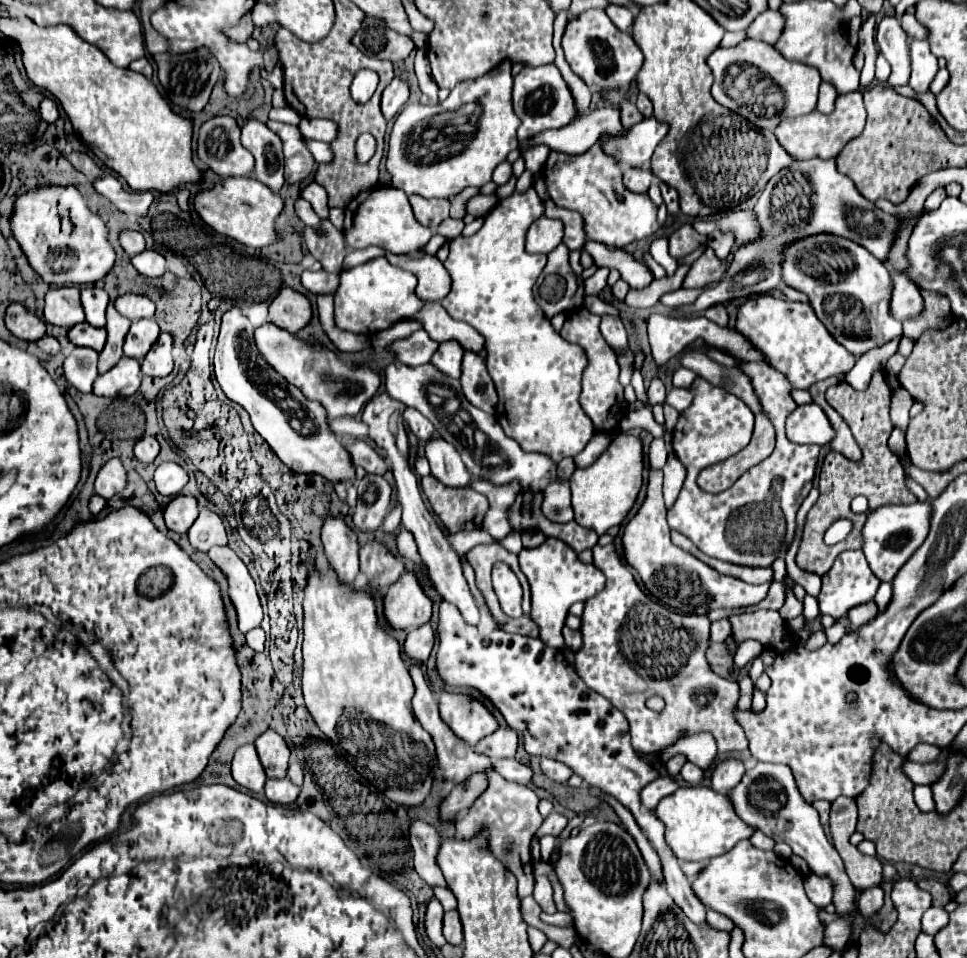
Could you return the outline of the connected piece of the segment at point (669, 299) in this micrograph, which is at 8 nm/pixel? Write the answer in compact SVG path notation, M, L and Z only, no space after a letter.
M712 284L712 285L710 285L710 286L706 287L706 288L704 288L704 289L684 289L684 288L681 287L681 288L678 289L678 290L675 290L675 291L672 291L672 292L668 292L668 293L662 295L661 298L659 299L659 302L660 302L662 305L667 306L667 307L670 307L670 308L680 307L680 306L683 306L683 305L690 305L690 304L692 304L692 303L695 302L695 300L697 299L697 297L698 297L705 289L707 289L707 288L709 288L709 287L713 287L713 286L715 286L715 285L716 285L716 284Z

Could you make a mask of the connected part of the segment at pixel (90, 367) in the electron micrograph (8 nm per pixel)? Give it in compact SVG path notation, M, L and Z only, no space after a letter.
M74 347L64 359L64 377L82 393L92 391L92 383L98 377L96 371L98 353L90 347Z

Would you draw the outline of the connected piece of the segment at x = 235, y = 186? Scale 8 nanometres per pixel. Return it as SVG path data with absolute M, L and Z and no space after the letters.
M226 177L218 181L214 187L200 189L194 195L194 211L202 217L206 225L254 249L278 241L274 221L280 215L282 207L284 207L282 197L274 195L266 185L258 183L254 177Z

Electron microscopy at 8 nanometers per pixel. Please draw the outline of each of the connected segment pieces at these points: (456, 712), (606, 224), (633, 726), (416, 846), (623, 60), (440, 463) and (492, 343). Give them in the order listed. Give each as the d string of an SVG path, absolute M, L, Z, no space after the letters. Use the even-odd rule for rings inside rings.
M442 693L440 717L446 725L450 725L454 735L458 735L468 745L476 745L482 737L498 729L498 723L488 713L488 709L480 701L468 695Z
M598 141L582 155L564 155L550 151L542 167L544 183L550 199L566 209L578 211L584 219L586 237L611 248L623 248L634 239L652 237L660 231L656 207L646 193L632 193L622 183L622 169L616 157L608 155Z
M594 545L592 553L594 565L606 575L606 587L584 603L580 625L582 647L574 651L574 669L590 689L604 695L618 711L622 711L629 723L631 743L636 753L652 755L664 749L666 745L674 745L682 737L690 737L704 731L714 735L718 753L748 749L748 739L734 719L738 683L718 677L704 657L710 629L708 617L680 615L642 593L628 567L624 567L620 557L616 555L614 545ZM652 695L660 695L666 701L662 713L654 713L646 707L646 699Z
M414 819L412 825L410 825L410 845L412 845L412 851L414 851L414 869L416 869L416 873L430 887L448 889L446 879L444 879L444 875L442 875L442 871L436 863L436 855L438 855L440 845L442 845L440 833L432 825Z
M604 9L584 11L572 23L568 23L562 37L562 49L572 71L580 75L586 85L596 85L614 105L620 107L620 119L626 129L644 119L636 105L626 101L626 89L634 81L638 67L642 65L642 51L638 51L638 45L634 43L634 39L630 39L630 33L620 31L608 19Z
M442 437L430 439L426 443L426 459L430 463L430 471L442 483L448 483L452 487L468 487L470 473L464 467L456 447L450 445L452 443L446 443Z
M530 187L526 193L512 193L508 199L486 215L486 221L472 237L458 235L450 241L450 255L444 261L446 271L452 277L450 293L440 301L442 307L454 319L462 319L472 325L486 339L486 367L494 379L498 391L496 419L500 427L510 435L524 451L536 451L548 455L552 461L578 455L594 435L592 419L582 411L578 403L580 377L586 367L586 353L574 343L566 343L546 321L534 301L534 283L546 265L546 255L530 255L524 249L524 235L534 219L542 217L542 199Z

